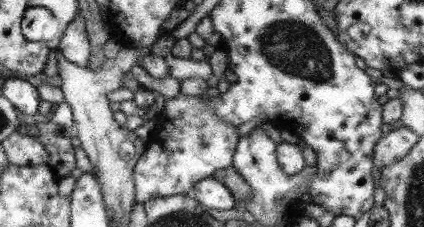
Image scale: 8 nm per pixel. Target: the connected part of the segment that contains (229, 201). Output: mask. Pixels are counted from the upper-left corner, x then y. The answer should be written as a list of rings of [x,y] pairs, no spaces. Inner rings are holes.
[[[210,177],[204,178],[194,185],[191,196],[205,209],[223,211],[236,205],[235,199],[225,186]]]

